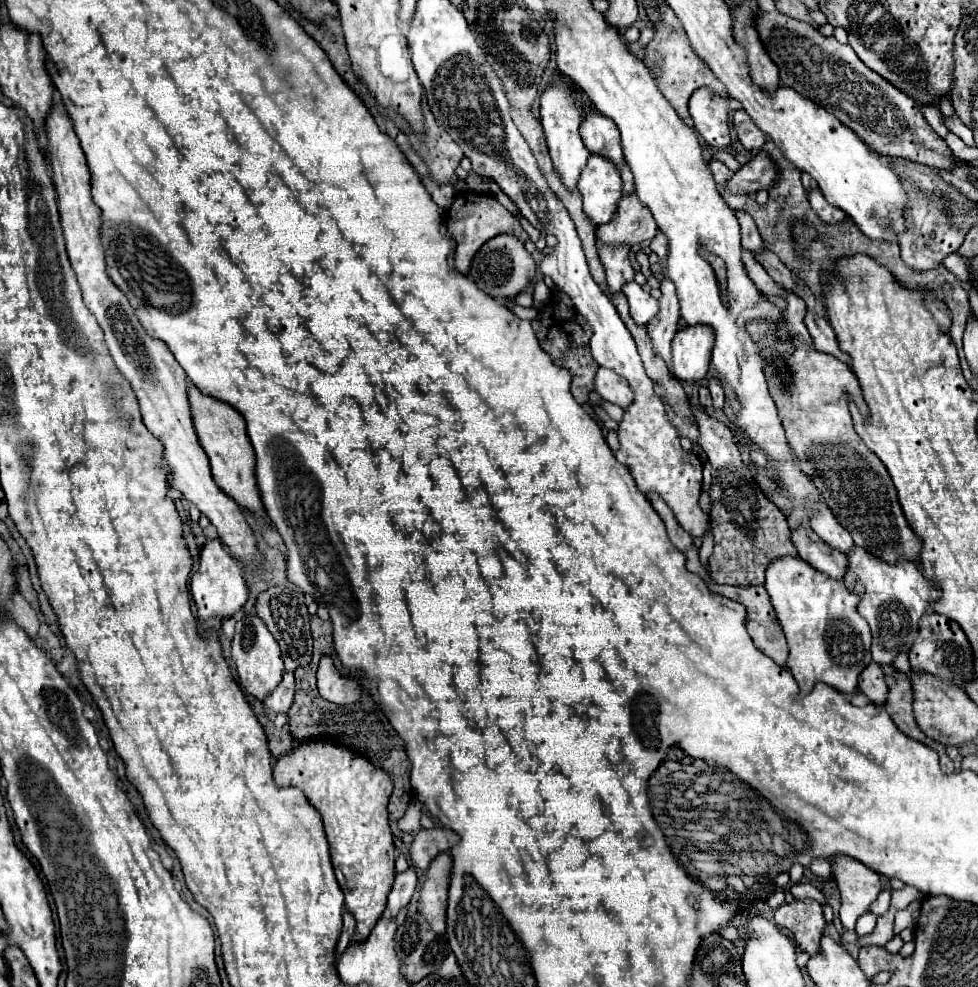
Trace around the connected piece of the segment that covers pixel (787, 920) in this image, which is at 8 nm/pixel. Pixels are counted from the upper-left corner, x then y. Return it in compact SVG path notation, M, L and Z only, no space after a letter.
M814 899L804 901L792 901L782 903L774 911L774 923L782 925L784 929L790 927L790 933L794 935L796 945L816 955L820 951L820 937L824 933L824 917L822 917L822 905Z

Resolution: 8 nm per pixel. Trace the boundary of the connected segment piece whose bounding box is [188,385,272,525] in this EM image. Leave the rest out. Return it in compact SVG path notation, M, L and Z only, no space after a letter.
M190 385L188 397L190 397L190 407L192 407L194 427L196 427L196 433L198 433L198 439L202 443L204 451L208 453L214 481L242 509L254 513L256 517L260 517L268 525L272 525L272 521L268 519L268 515L264 511L262 499L260 499L260 491L258 491L258 483L256 483L256 457L254 457L254 449L250 445L250 439L246 435L244 417L234 407L228 407L222 401L214 401L212 397L202 395L194 385Z

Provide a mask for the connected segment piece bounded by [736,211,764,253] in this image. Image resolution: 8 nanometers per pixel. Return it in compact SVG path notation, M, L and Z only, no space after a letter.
M736 211L736 217L738 217L738 221L740 221L742 247L744 247L744 249L748 249L748 251L752 251L752 253L754 253L754 251L764 249L762 239L760 239L760 233L758 233L758 229L756 229L754 219L752 219L748 213L744 213L744 211Z

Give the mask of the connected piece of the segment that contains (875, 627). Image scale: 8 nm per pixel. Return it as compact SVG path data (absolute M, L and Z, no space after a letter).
M856 545L846 553L846 557L848 571L844 583L854 585L852 581L862 581L866 587L864 597L858 603L858 611L862 617L866 617L872 629L872 657L880 665L892 663L896 655L912 649L918 631L918 621L926 613L926 607L938 597L938 591L934 589L932 581L920 573L918 565L910 563L908 559L898 559L894 565L890 565Z

